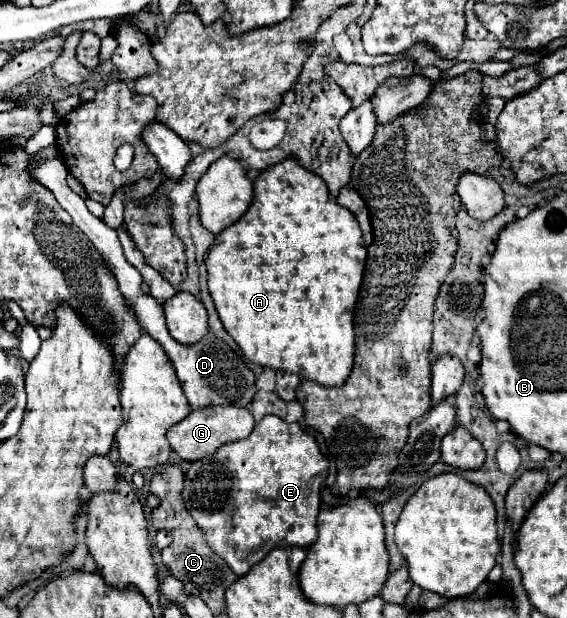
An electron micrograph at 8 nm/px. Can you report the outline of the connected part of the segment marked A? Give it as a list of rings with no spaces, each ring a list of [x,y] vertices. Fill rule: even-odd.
[[[289,158],[259,174],[249,210],[217,234],[205,266],[217,314],[247,360],[263,368],[297,374],[321,386],[339,386],[345,384],[353,370],[353,308],[363,280],[365,258],[367,244],[355,216],[335,200],[331,202],[329,190],[319,176]]]

